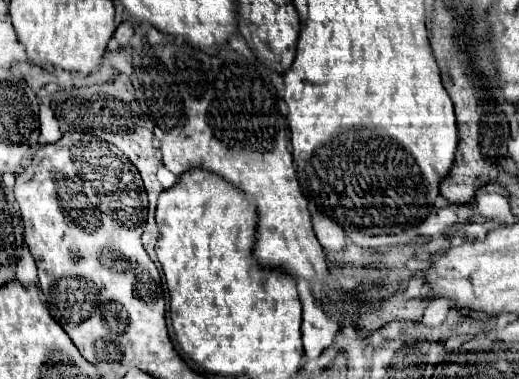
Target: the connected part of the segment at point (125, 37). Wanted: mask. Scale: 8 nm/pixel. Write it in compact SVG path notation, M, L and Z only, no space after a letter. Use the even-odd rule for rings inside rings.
M123 21L115 31L115 39L117 39L119 45L125 45L131 37L133 37L133 23L131 21Z

